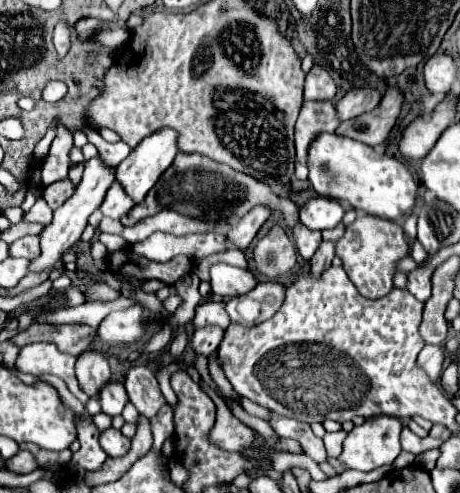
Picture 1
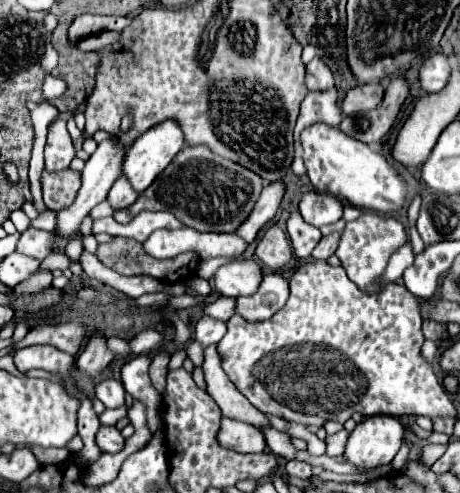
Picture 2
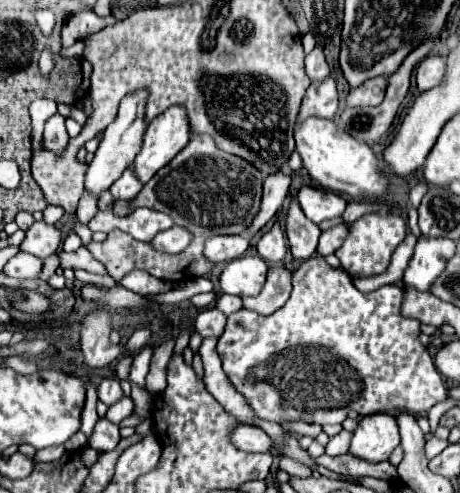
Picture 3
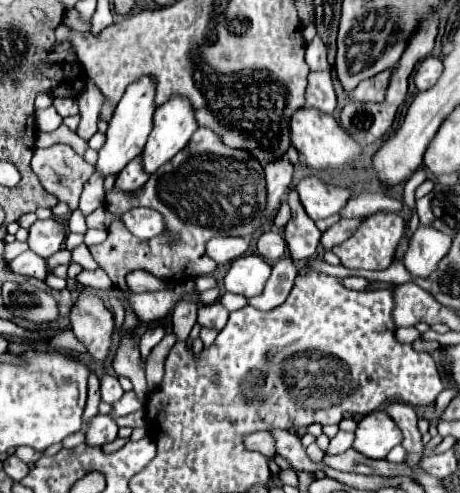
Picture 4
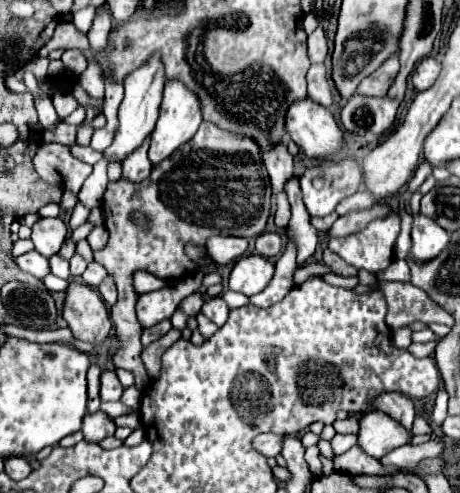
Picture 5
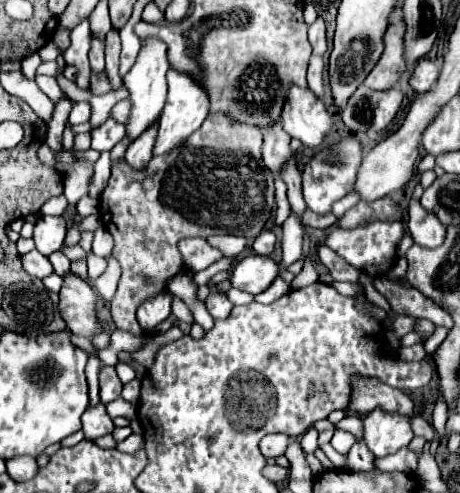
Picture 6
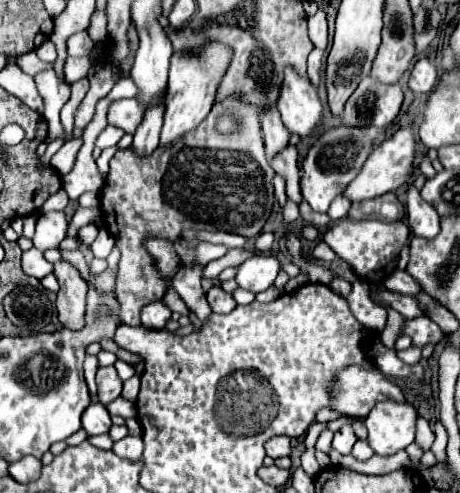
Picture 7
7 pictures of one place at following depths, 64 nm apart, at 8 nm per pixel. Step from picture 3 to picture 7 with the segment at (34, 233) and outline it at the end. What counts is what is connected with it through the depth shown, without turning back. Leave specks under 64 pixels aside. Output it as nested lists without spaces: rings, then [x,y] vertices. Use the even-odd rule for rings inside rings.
[[[48,212],[42,214],[36,222],[36,234],[34,234],[34,246],[40,252],[46,252],[50,248],[58,248],[58,244],[66,238],[68,220],[64,212]]]

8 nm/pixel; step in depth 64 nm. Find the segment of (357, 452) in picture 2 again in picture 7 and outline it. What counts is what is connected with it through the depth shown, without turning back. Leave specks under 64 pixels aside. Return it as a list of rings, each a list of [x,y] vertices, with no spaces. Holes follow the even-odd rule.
[[[376,404],[364,418],[368,444],[380,456],[392,456],[414,442],[416,410],[410,404]]]

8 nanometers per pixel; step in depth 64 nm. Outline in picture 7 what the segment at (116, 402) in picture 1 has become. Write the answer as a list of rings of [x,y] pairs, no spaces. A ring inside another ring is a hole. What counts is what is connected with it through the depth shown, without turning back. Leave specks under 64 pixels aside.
[[[114,366],[98,368],[96,384],[98,384],[98,398],[100,398],[102,404],[108,404],[108,402],[116,400],[122,392],[122,380],[118,378]]]

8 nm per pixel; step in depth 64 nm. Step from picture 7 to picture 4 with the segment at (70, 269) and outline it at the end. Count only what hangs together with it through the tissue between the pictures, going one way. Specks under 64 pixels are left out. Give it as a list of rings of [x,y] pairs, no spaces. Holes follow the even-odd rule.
[[[84,290],[72,306],[72,332],[86,346],[94,362],[104,362],[112,352],[114,316],[94,290]]]

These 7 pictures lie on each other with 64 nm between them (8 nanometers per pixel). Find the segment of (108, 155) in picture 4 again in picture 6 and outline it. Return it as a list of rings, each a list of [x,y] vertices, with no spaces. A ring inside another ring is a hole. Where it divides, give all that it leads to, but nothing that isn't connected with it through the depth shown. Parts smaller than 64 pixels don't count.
[[[148,40],[144,48],[140,48],[140,54],[130,68],[130,72],[124,76],[124,86],[130,92],[130,114],[124,124],[126,138],[134,142],[142,132],[146,132],[160,116],[164,100],[166,100],[166,72],[168,72],[168,60],[166,60],[166,48],[160,44],[160,40]]]

